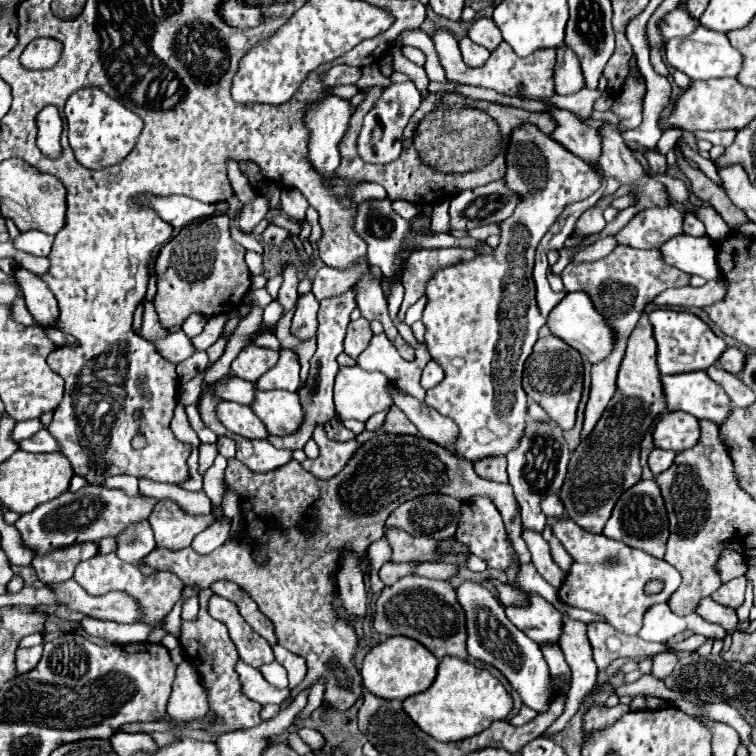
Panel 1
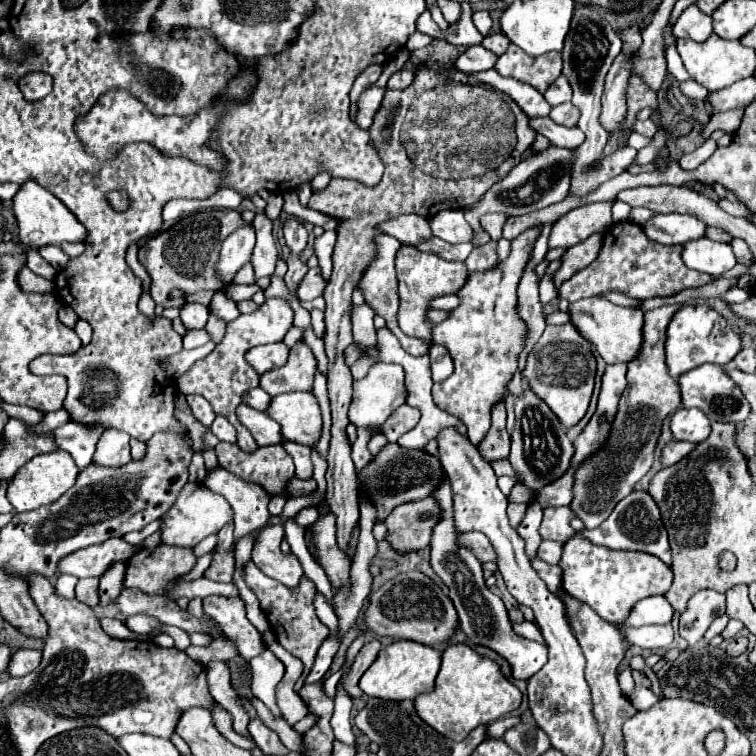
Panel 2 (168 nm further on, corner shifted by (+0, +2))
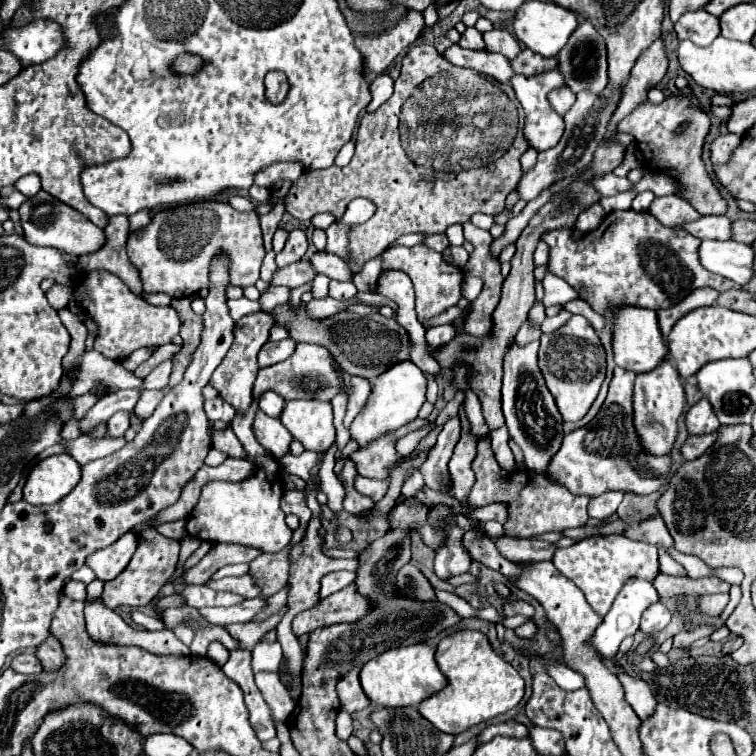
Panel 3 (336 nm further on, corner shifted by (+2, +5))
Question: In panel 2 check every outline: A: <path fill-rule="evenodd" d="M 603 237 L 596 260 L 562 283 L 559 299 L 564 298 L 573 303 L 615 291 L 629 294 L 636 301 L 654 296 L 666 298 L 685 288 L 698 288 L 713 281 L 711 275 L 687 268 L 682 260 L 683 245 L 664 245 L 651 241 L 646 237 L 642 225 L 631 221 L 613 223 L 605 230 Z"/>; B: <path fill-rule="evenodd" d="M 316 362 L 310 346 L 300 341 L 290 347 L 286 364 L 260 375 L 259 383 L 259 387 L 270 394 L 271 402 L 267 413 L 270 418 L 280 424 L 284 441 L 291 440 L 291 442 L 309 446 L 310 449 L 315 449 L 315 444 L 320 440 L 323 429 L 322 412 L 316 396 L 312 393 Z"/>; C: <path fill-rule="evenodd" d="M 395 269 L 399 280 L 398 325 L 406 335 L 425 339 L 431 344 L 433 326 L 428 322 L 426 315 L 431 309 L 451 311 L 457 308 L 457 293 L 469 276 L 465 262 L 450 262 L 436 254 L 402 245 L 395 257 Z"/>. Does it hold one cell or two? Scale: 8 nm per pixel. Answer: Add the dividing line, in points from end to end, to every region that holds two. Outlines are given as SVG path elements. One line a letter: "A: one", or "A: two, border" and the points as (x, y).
A: one
B: two, border (311, 393), (299, 390), (288, 391), (271, 397)
C: two, border (456, 295), (446, 294), (434, 297), (428, 303), (431, 308)

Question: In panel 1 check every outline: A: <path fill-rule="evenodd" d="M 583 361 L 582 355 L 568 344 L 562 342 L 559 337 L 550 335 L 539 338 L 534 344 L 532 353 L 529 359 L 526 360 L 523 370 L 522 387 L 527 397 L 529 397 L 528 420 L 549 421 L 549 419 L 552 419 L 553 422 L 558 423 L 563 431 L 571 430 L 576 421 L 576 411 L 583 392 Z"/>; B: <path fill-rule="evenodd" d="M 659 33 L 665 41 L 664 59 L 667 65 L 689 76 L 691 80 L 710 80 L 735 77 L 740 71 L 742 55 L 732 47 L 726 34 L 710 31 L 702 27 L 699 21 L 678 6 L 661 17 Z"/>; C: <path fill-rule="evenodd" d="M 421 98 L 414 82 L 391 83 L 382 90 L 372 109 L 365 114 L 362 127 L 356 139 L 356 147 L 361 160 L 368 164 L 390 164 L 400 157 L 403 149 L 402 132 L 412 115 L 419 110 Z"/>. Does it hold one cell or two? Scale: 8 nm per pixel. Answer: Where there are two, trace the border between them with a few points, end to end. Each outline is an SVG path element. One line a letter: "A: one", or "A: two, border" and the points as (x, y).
A: two, border (529, 399), (533, 399), (549, 418)
B: two, border (698, 23), (687, 35), (677, 36), (665, 41)
C: one

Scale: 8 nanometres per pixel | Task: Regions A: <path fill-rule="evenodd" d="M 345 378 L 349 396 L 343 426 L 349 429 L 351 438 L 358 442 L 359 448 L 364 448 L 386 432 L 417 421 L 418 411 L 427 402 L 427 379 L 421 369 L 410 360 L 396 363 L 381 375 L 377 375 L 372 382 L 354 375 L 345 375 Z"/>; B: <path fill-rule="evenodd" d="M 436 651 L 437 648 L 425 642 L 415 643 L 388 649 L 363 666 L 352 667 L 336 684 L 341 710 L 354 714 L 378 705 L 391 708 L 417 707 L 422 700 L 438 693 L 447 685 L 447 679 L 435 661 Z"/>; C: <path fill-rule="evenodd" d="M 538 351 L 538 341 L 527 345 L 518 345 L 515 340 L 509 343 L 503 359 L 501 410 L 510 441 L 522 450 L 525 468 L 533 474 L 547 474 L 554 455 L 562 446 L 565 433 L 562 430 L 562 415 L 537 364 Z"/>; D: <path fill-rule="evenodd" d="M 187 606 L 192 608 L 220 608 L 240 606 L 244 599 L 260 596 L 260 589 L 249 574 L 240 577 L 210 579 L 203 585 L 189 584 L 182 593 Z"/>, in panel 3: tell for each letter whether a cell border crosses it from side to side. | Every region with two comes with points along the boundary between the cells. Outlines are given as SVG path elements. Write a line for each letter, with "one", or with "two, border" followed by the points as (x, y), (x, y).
A: two, border (371, 382), (370, 392), (359, 411), (351, 420), (349, 428)
B: two, border (361, 666), (358, 671), (358, 680), (361, 689), (372, 706)
C: one
D: two, border (203, 585), (213, 590), (240, 594), (245, 598)

